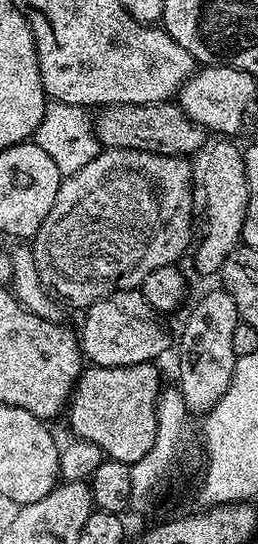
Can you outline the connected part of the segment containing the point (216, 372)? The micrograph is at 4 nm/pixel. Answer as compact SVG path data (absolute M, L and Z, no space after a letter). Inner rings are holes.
M215 286L194 304L194 309L186 316L182 337L178 340L178 381L176 387L182 393L187 409L191 413L205 414L220 402L228 390L234 373L236 359L232 350L232 330L240 322L236 302L225 288Z

